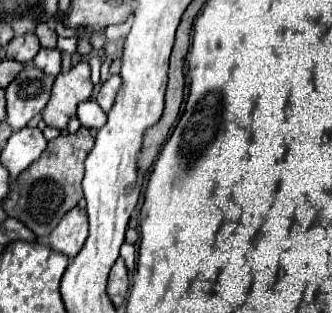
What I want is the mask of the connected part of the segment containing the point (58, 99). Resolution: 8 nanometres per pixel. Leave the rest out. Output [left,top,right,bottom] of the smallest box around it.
[42,62,94,130]

